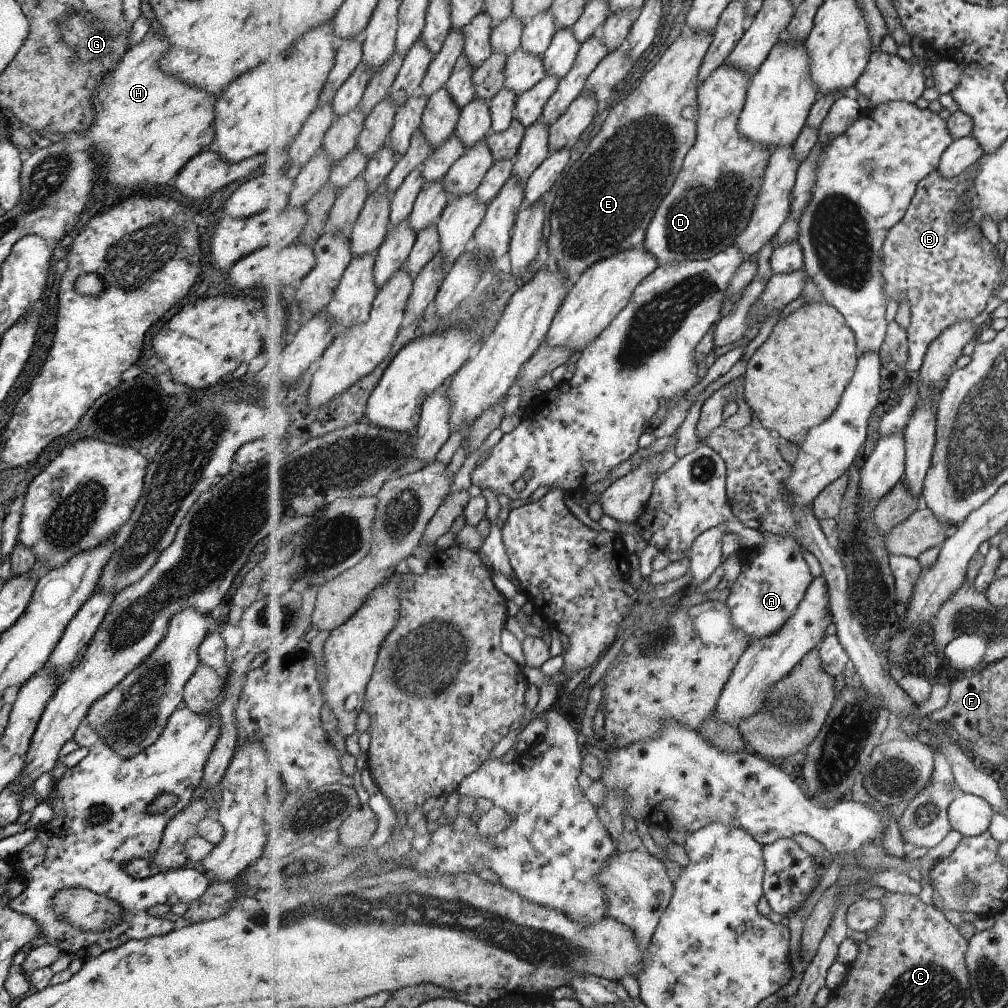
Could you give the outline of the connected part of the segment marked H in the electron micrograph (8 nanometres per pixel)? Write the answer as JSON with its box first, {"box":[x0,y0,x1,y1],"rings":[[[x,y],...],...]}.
{"box":[82,31,217,195],"rings":[[[161,31],[153,33],[129,48],[92,91],[94,119],[82,134],[99,144],[92,153],[99,169],[106,169],[109,185],[131,188],[129,195],[143,186],[163,186],[173,180],[190,158],[211,147],[214,137],[217,96],[164,73],[158,63],[168,49]]]}

